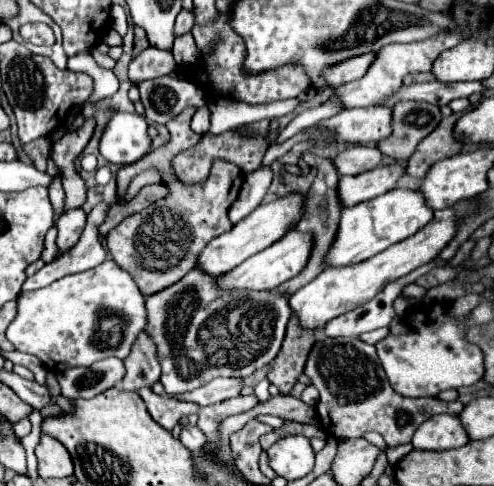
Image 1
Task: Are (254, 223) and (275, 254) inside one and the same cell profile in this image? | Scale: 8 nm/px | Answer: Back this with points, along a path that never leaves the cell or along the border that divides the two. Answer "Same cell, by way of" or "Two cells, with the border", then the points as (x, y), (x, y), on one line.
Two cells, with the border (235, 266), (239, 266), (247, 258), (251, 258), (251, 256), (258, 254), (261, 250), (265, 250), (265, 248), (280, 240), (282, 236), (296, 229)

